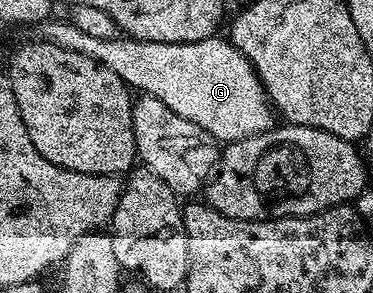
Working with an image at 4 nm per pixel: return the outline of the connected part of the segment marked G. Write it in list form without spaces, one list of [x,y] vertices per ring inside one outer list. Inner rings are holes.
[[[56,18],[42,23],[39,31],[40,39],[50,40],[55,46],[63,46],[63,50],[87,54],[87,58],[95,58],[107,66],[107,70],[115,70],[115,74],[119,74],[121,81],[128,84],[130,89],[159,98],[163,106],[171,106],[175,114],[195,122],[195,126],[207,130],[207,134],[219,142],[258,136],[260,132],[268,132],[274,127],[275,109],[269,103],[269,96],[257,72],[249,59],[220,35],[186,44],[132,38],[104,40],[83,34],[83,30],[79,30],[68,19]]]

